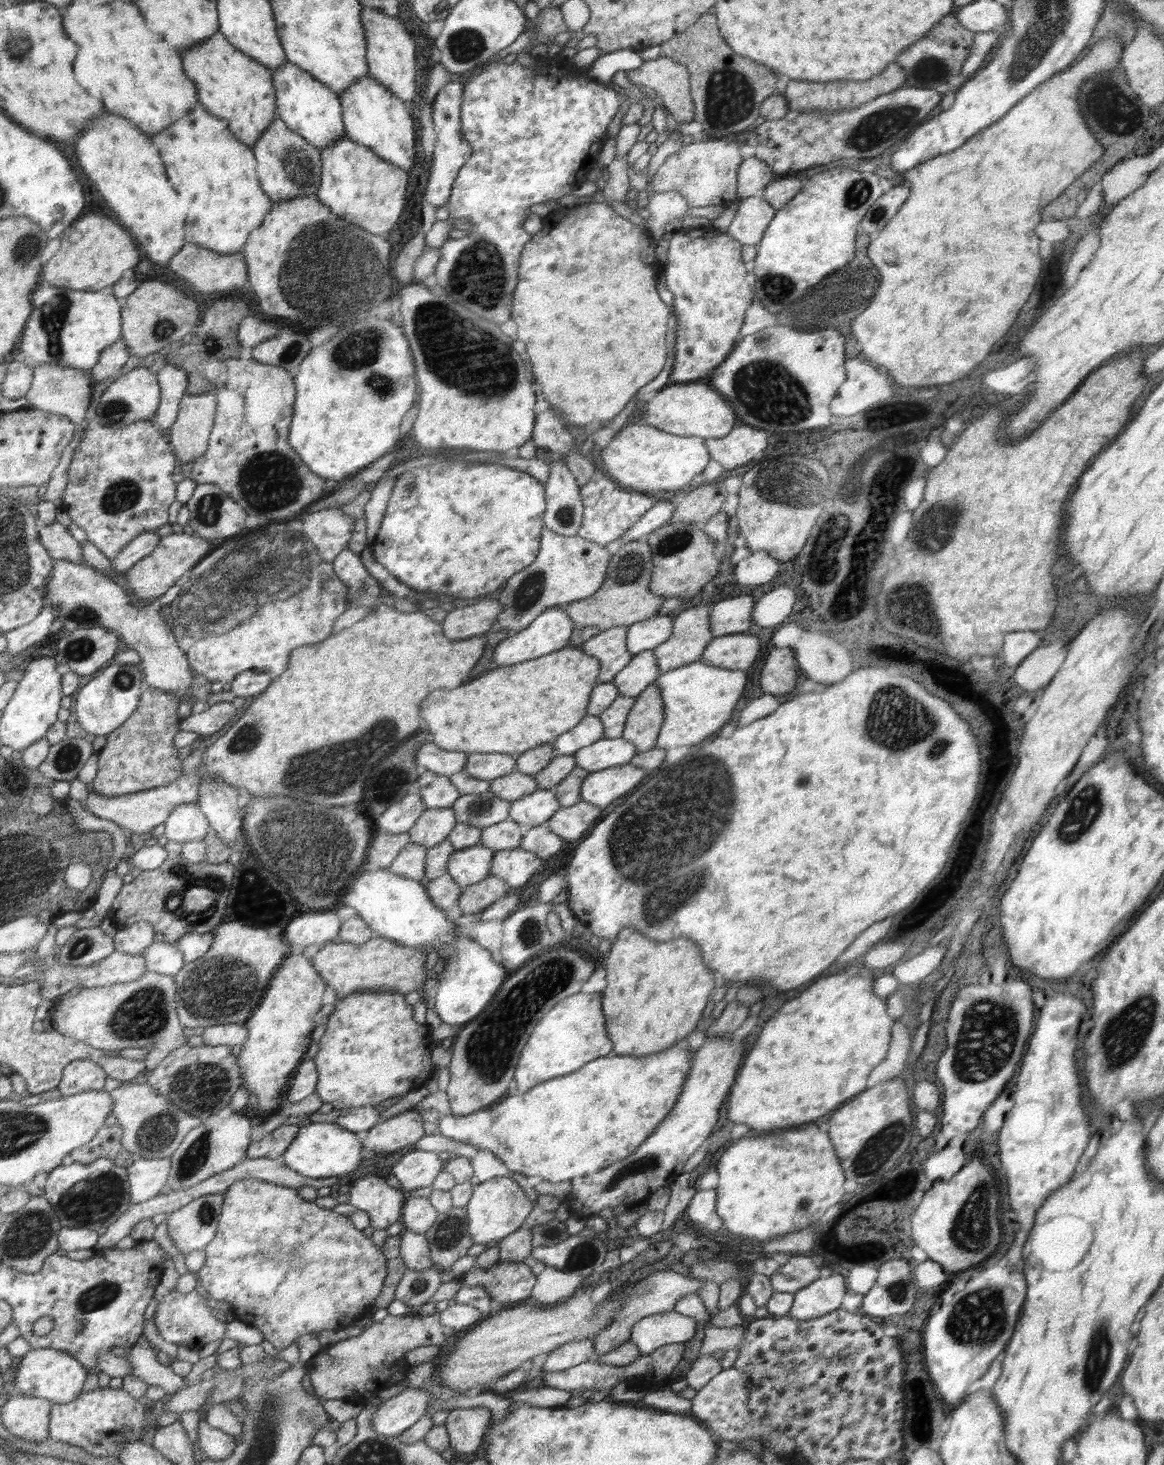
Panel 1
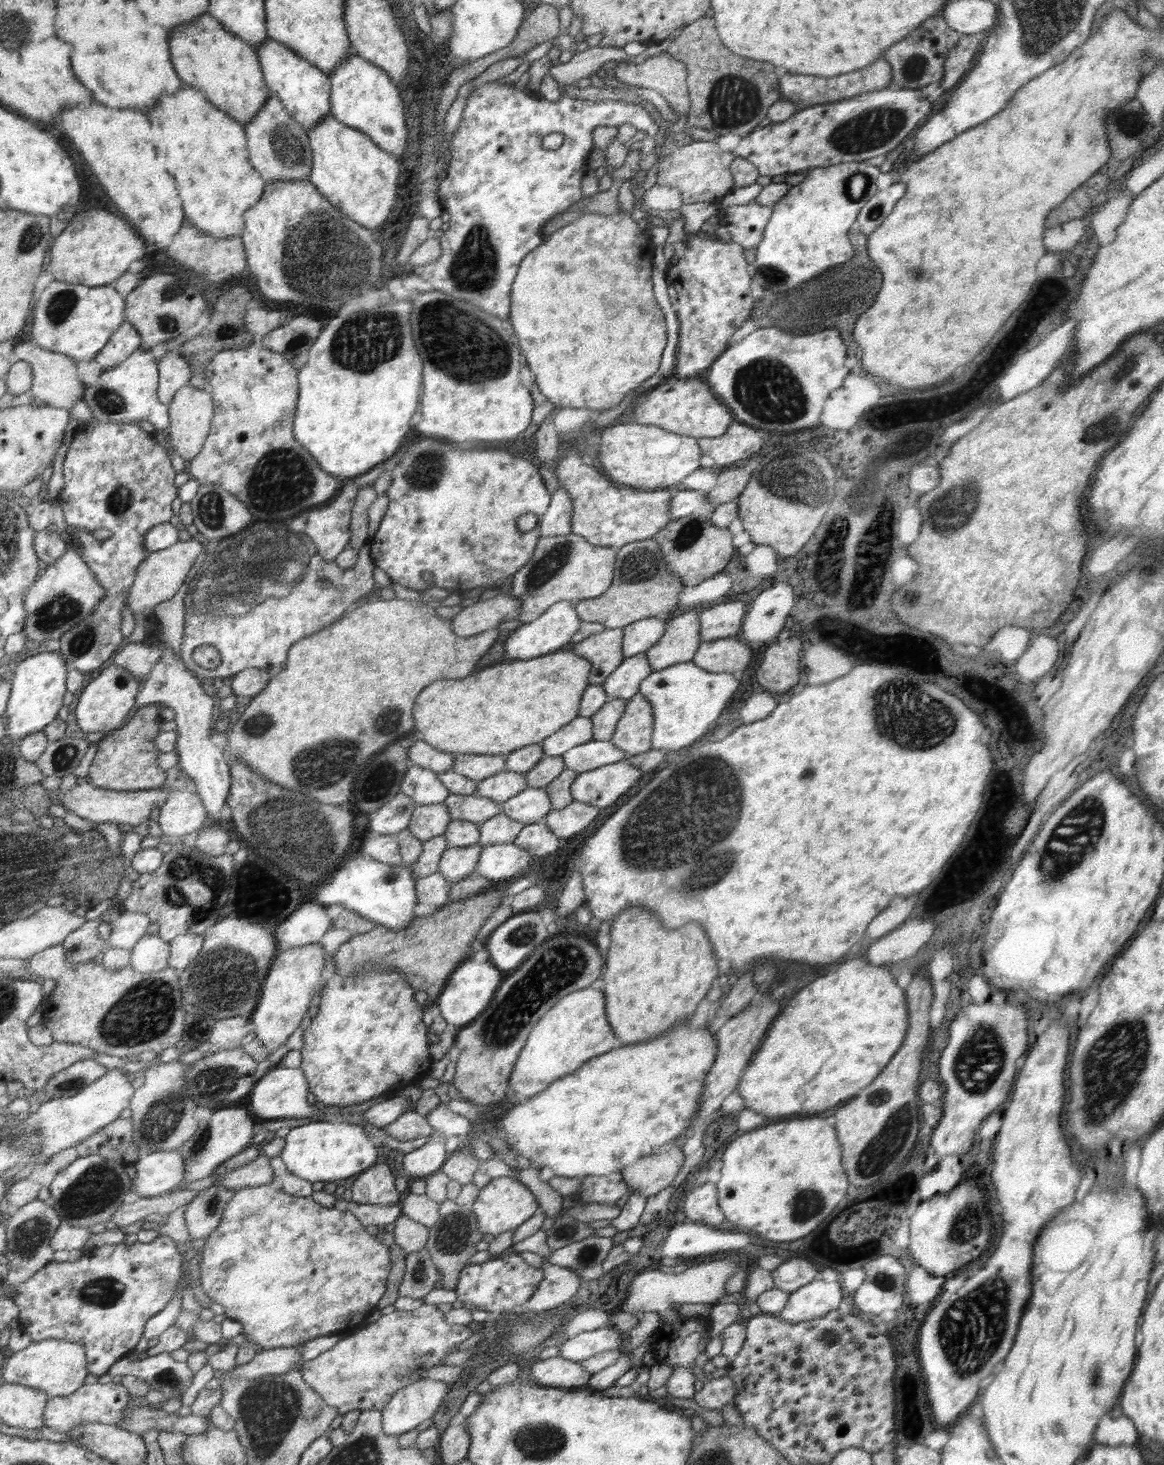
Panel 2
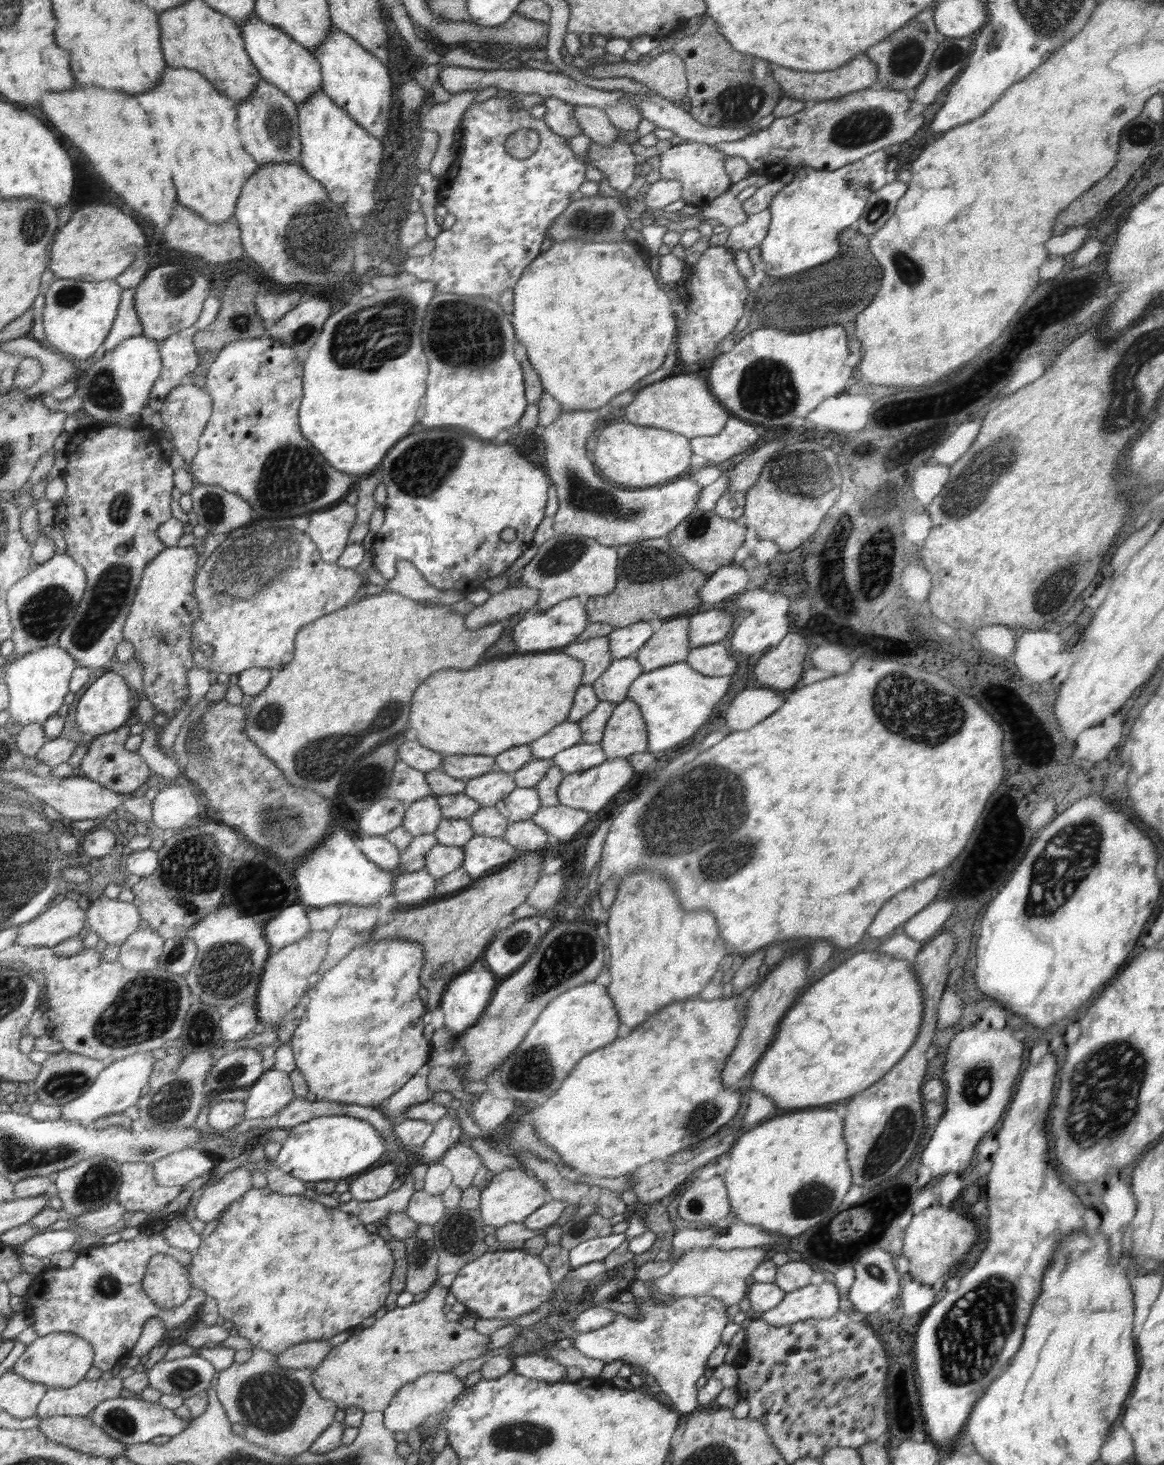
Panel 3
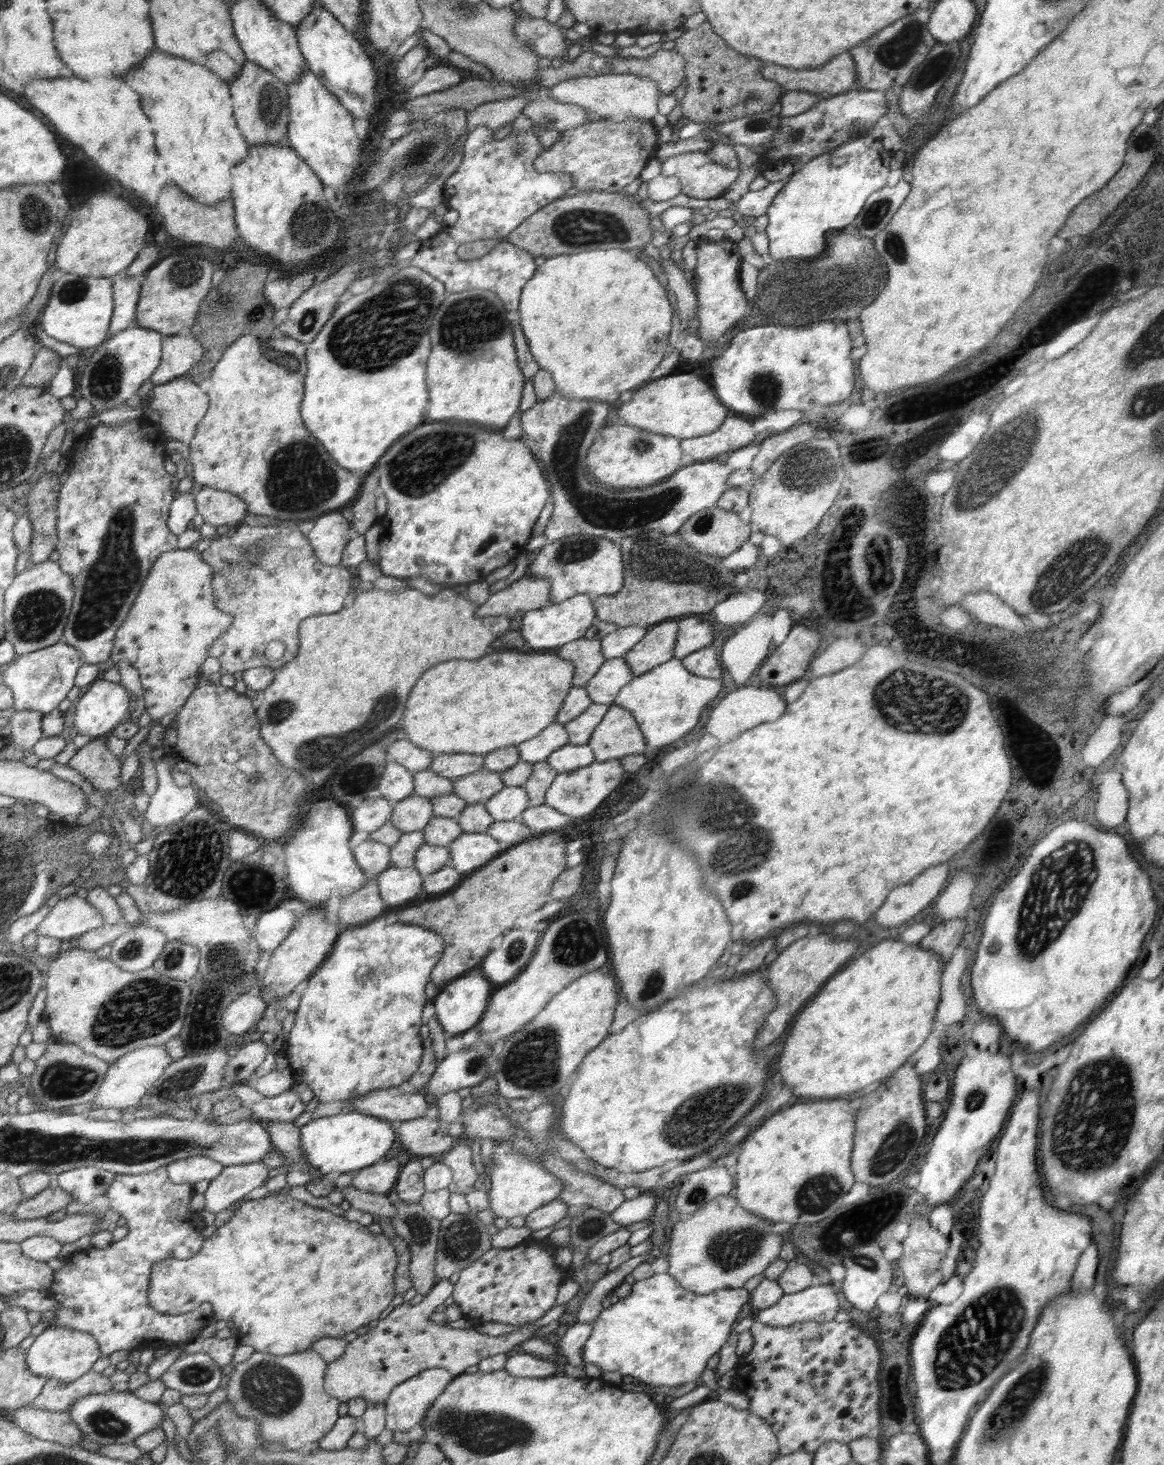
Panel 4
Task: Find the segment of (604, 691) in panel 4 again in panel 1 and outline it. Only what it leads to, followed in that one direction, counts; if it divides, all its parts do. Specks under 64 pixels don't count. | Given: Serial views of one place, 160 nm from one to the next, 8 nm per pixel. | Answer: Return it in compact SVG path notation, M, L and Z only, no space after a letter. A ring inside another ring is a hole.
M648 650L635 654L633 660L620 670L613 683L620 695L638 697L661 673L654 650Z

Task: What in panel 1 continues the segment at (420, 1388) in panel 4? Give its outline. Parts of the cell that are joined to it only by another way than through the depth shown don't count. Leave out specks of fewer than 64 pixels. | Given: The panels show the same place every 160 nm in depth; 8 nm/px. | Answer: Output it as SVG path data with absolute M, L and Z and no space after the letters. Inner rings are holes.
M407 1388L377 1406L373 1427L381 1435L397 1437L430 1411L428 1402L431 1398L432 1394L426 1388Z

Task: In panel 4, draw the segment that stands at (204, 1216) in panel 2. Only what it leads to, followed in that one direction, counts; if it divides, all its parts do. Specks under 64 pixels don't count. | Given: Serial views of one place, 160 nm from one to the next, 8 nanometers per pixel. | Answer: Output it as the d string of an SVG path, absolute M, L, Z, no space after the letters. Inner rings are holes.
M263 1161L223 1167L221 1173L209 1181L204 1193L204 1209L217 1214L240 1198L245 1198L254 1188L264 1184L268 1171Z

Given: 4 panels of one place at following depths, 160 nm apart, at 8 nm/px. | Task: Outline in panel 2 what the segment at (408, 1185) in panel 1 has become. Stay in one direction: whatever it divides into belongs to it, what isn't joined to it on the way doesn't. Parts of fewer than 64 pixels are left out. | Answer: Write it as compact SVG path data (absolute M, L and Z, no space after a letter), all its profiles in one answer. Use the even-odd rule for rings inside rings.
M439 1132L428 1139L420 1148L404 1155L403 1167L405 1177L410 1181L426 1178L435 1172L440 1171L440 1167L446 1162L448 1154L444 1145L446 1136Z

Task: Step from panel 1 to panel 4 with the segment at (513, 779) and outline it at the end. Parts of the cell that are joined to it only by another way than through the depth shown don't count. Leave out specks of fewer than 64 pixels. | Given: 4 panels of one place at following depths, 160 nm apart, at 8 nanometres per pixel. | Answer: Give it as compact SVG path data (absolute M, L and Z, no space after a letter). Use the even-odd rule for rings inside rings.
M478 770L474 774L453 779L452 793L463 798L468 805L485 803L506 787L501 777L498 772Z

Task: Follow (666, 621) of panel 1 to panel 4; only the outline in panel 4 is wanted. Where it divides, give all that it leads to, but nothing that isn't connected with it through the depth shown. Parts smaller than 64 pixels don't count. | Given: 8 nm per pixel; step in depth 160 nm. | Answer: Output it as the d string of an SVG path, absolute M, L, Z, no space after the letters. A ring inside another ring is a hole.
M619 627L602 639L602 653L606 660L624 657L643 640L650 627Z

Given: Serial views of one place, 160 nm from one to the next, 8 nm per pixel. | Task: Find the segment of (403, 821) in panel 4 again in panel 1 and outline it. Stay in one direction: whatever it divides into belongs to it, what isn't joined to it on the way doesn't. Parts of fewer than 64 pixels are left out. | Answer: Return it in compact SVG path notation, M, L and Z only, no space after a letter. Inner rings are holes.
M451 808L424 809L407 832L410 843L432 848L448 838L456 823Z

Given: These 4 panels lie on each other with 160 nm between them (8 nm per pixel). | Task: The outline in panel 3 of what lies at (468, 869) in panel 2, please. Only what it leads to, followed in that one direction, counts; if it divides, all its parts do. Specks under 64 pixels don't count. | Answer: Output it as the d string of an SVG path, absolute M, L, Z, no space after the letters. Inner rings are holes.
M433 846L425 856L425 869L436 880L462 866L465 850L461 846Z

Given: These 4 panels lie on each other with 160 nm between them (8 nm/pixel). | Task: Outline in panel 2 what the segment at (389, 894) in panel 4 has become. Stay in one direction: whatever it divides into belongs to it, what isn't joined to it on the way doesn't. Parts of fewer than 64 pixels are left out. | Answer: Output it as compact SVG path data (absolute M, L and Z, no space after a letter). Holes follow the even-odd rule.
M439 871L416 878L418 900L420 904L424 904L428 908L428 915L445 906L451 883Z

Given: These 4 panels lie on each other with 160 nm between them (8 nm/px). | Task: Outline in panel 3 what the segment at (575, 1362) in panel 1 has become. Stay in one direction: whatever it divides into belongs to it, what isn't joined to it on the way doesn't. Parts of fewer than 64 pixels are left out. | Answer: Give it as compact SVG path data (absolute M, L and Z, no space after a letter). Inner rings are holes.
M671 1296L670 1302L659 1299L652 1302L639 1304L641 1317L638 1320L617 1310L610 1324L579 1334L572 1340L572 1346L588 1358L606 1363L622 1360L642 1376L654 1376L655 1389L662 1390L672 1400L677 1411L688 1416L688 1412L698 1408L696 1380L705 1375L706 1362L718 1348L722 1330L730 1322L726 1314L727 1304L713 1296Z

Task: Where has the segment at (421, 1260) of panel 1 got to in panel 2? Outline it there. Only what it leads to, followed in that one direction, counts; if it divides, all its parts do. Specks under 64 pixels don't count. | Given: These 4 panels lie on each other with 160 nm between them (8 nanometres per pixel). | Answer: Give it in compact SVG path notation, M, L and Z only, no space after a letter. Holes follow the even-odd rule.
M401 1214L395 1220L393 1235L394 1242L401 1246L407 1255L416 1254L422 1252L422 1247L427 1243L429 1228Z

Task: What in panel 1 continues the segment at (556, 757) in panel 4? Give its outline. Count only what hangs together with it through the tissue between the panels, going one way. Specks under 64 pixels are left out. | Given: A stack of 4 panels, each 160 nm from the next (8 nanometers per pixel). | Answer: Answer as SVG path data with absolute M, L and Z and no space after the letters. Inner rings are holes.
M620 736L597 740L594 744L580 748L573 755L576 766L584 768L590 774L597 770L628 764L636 753L638 752L634 744Z

